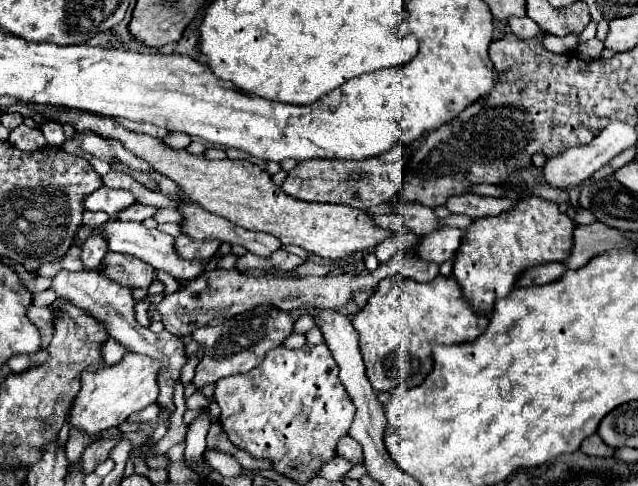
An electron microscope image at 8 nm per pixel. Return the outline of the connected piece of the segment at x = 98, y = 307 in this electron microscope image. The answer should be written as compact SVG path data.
M61 269L53 279L51 279L51 291L55 291L57 299L65 299L67 303L79 307L81 311L87 311L91 317L95 317L107 331L111 337L119 339L119 343L123 343L129 351L147 355L155 361L161 363L159 367L159 399L157 403L167 407L171 413L175 409L173 405L173 383L181 373L181 367L187 363L187 355L185 355L185 345L177 335L171 335L167 329L160 333L151 333L147 327L141 327L135 321L135 299L131 295L129 287L121 287L119 283L111 281L109 277L101 275L99 271L79 271L79 273L71 273Z

